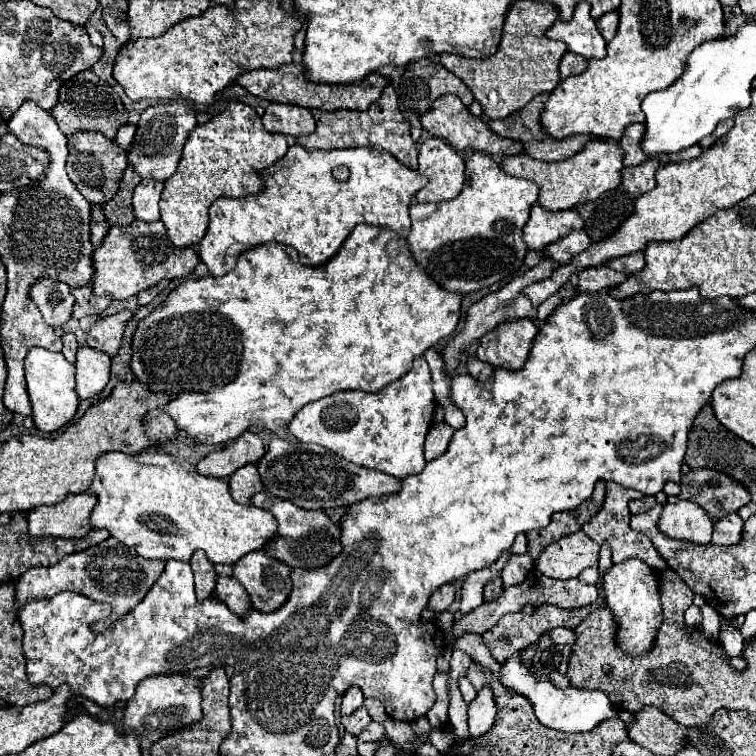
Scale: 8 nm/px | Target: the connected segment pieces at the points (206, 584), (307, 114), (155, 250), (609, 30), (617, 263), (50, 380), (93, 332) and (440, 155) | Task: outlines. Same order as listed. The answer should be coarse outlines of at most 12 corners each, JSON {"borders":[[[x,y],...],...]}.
{"borders":[[[205,552],[191,558],[197,600],[213,596],[215,570]],[[271,102],[263,114],[269,132],[305,136],[315,130],[311,110]],[[111,226],[93,252],[91,288],[127,300],[189,276],[199,256],[165,226]],[[619,12],[595,20],[601,36],[609,42],[617,32]],[[643,252],[607,260],[605,266],[633,274],[645,266]],[[31,348],[25,378],[41,432],[73,420],[75,366]],[[121,310],[99,318],[85,338],[87,346],[115,356],[125,322],[133,312]],[[435,136],[419,146],[419,172],[429,178],[415,202],[455,198],[465,162]]]}

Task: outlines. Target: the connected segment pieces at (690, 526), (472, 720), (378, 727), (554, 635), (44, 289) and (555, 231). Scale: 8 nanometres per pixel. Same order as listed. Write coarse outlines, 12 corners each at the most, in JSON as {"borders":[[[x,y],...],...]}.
{"borders":[[[683,500],[667,502],[659,530],[709,544],[713,520]],[[485,684],[468,706],[471,736],[483,736],[495,722],[497,704]],[[369,722],[357,742],[377,742],[385,736],[383,724]],[[553,628],[547,632],[553,644],[573,646],[571,628]],[[49,280],[29,296],[49,326],[71,318],[75,298],[69,284]],[[533,204],[523,228],[529,250],[549,244],[583,228],[579,212],[549,212]]]}

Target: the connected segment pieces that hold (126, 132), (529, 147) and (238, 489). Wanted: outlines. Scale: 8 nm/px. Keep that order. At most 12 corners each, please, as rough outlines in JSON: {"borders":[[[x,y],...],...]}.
{"borders":[[[125,124],[117,130],[115,142],[129,148],[135,126]],[[549,94],[491,120],[495,134],[521,140],[525,154],[545,162],[577,154],[589,134],[553,140],[541,112]],[[255,464],[229,478],[229,492],[239,504],[263,490]]]}

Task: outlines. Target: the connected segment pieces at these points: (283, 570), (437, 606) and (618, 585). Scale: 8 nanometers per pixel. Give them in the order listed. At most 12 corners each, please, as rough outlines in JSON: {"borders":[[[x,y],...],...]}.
{"borders":[[[249,552],[233,564],[251,604],[273,612],[291,592],[287,564]],[[445,584],[433,592],[429,608],[437,614],[455,600],[455,586]],[[613,564],[603,582],[629,656],[653,650],[661,626],[659,572]]]}

